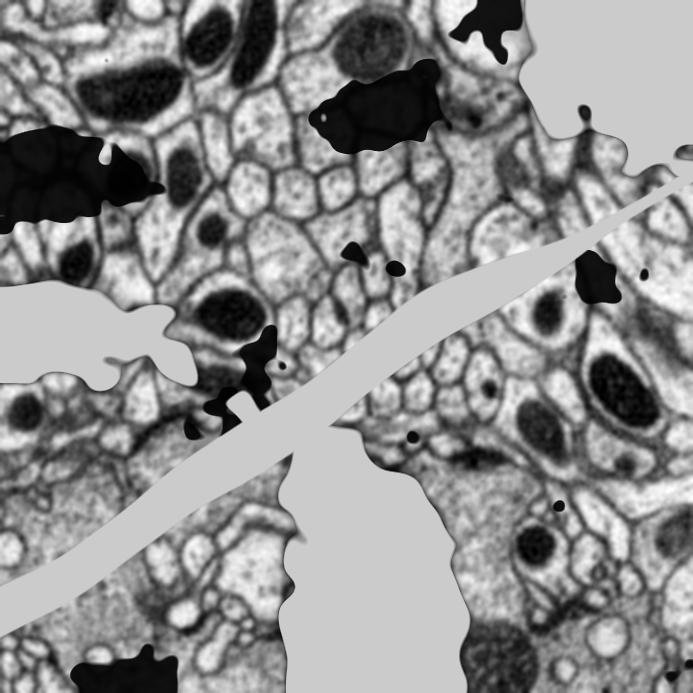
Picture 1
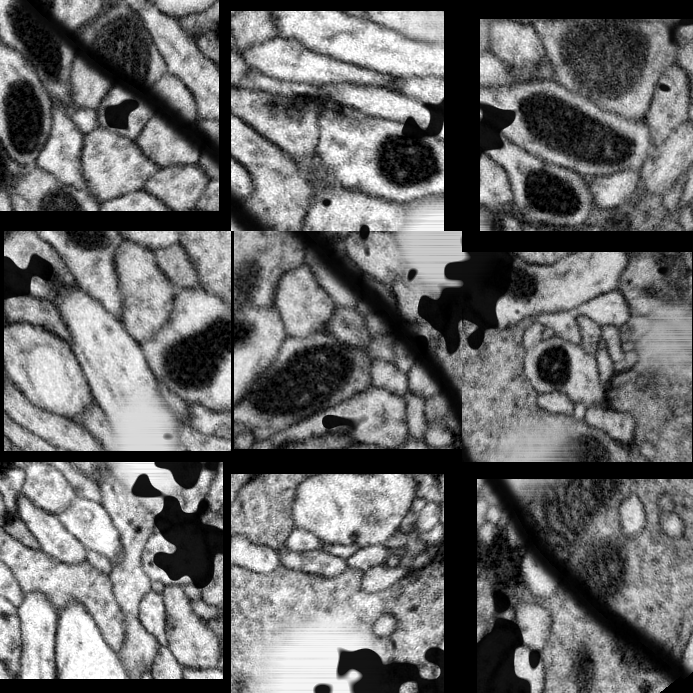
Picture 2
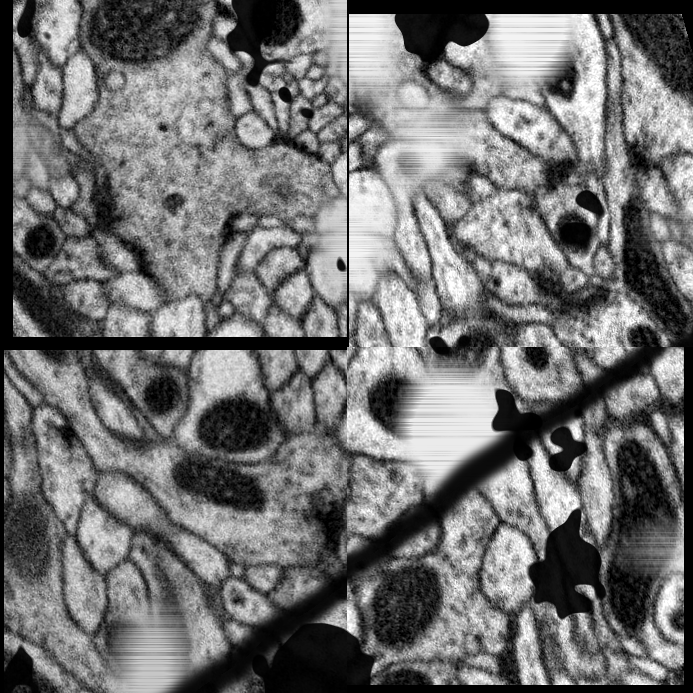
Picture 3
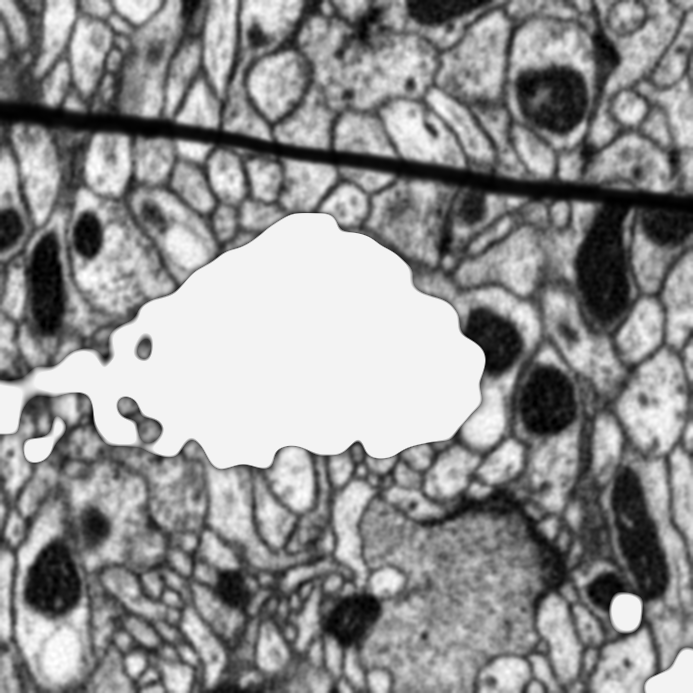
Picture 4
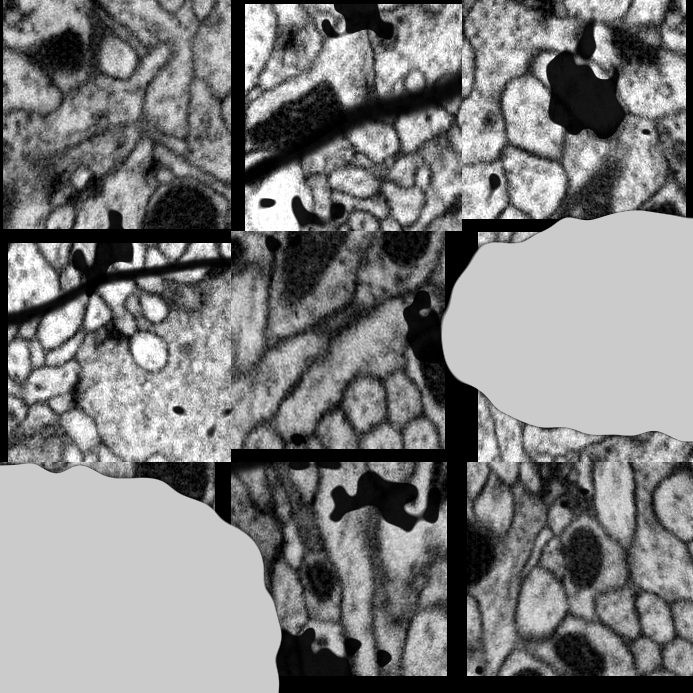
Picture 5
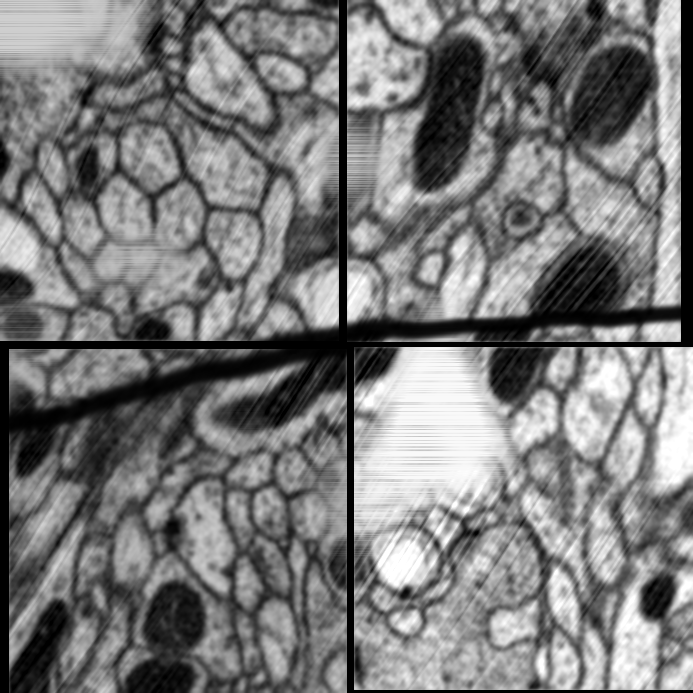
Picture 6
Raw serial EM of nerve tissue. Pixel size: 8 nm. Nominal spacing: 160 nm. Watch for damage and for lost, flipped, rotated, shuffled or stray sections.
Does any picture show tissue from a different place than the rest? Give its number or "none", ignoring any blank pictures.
none

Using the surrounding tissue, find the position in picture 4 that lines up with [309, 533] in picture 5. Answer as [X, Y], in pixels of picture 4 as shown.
[596, 565]

